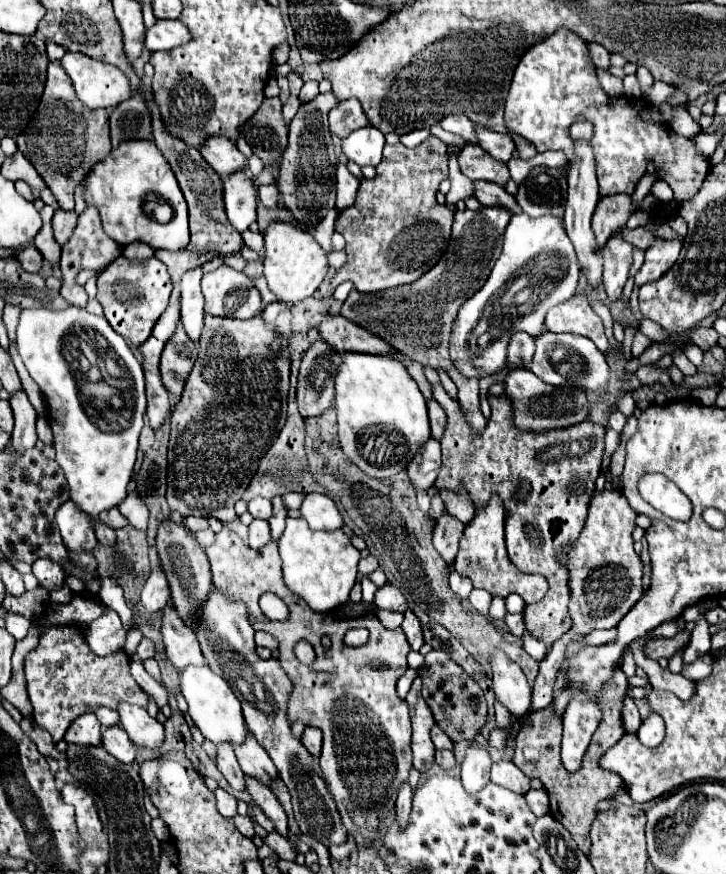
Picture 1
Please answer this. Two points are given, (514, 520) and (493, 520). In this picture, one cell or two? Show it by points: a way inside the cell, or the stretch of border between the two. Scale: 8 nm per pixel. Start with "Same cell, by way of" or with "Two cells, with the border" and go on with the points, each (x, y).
Two cells, with the border (476, 510), (486, 506), (492, 494), (497, 494), (502, 499), (505, 508), (504, 540), (509, 559), (519, 571), (528, 573)

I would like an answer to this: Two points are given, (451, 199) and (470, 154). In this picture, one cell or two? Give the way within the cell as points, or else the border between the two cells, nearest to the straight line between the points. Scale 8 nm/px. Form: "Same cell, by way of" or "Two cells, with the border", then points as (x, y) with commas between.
Two cells, with the border (457, 152), (459, 155), (459, 167), (461, 168), (461, 173), (463, 173), (463, 175), (466, 175), (467, 177), (469, 177), (469, 179), (473, 181)

